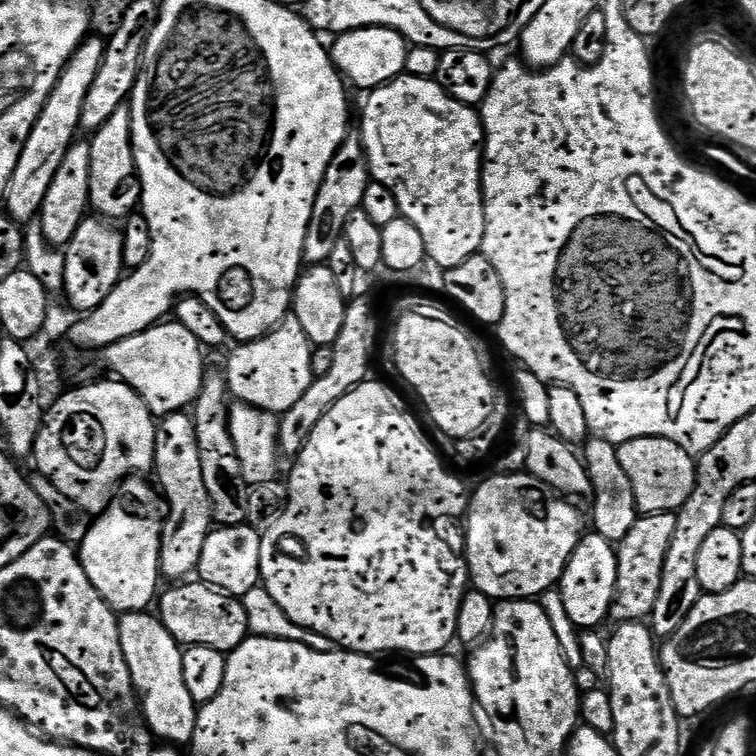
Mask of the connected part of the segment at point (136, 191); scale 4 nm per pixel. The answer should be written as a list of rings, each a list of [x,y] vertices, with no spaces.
[[[127,103],[120,104],[110,118],[106,118],[97,132],[90,136],[90,198],[91,211],[97,217],[107,218],[112,222],[125,219],[140,203],[140,175],[136,173],[136,159],[132,145],[132,110]]]

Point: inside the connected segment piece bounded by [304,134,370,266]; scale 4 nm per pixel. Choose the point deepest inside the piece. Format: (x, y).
(346, 178)

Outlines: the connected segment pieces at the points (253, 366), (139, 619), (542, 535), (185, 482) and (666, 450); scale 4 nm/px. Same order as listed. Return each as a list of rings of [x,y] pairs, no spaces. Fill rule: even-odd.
[[[291,312],[261,339],[243,341],[234,347],[224,373],[229,393],[241,403],[283,414],[302,398],[315,380],[311,362],[314,346]]]
[[[151,611],[123,613],[119,622],[118,638],[122,642],[122,654],[126,658],[148,729],[157,741],[165,745],[191,745],[198,705],[194,698],[190,698],[190,690],[186,690],[186,682],[182,678],[184,653],[181,645],[177,644],[170,630],[166,630],[159,615]]]
[[[505,472],[503,474],[492,474],[489,480],[484,480],[477,486],[476,492],[471,493],[468,501],[468,510],[466,513],[466,521],[468,520],[468,537],[462,540],[462,551],[468,561],[468,574],[470,584],[473,589],[482,594],[486,594],[493,602],[503,602],[506,600],[531,600],[540,598],[544,592],[555,589],[559,585],[562,574],[566,570],[566,562],[570,562],[570,554],[574,554],[574,550],[578,546],[578,542],[586,535],[586,516],[579,512],[572,504],[571,499],[565,498],[556,489],[546,486],[538,478],[534,478],[527,472]]]
[[[187,411],[170,413],[156,425],[155,476],[163,503],[168,503],[160,538],[160,575],[168,582],[184,582],[199,569],[202,546],[214,527],[210,496],[202,482],[196,421]]]
[[[657,436],[634,438],[619,445],[616,453],[618,462],[622,462],[622,470],[626,470],[626,478],[630,478],[630,486],[634,486],[636,507],[641,513],[679,513],[696,485],[696,460],[693,453],[682,450],[678,442]]]

